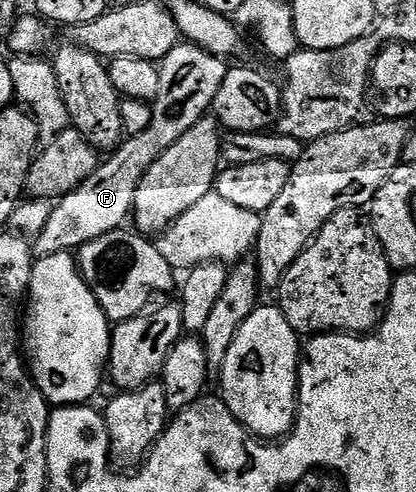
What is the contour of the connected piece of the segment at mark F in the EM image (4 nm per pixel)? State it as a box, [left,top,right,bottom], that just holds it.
[33,43,228,258]

